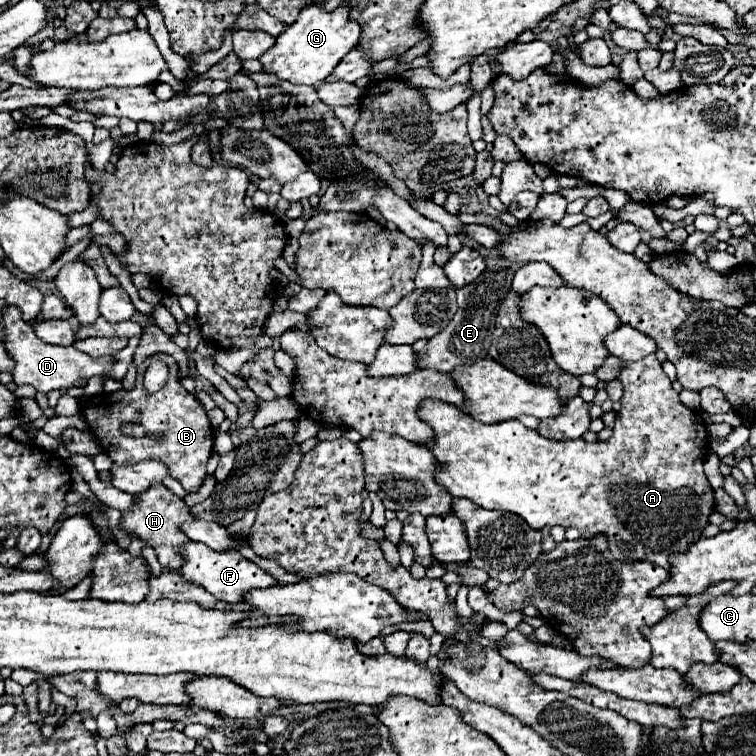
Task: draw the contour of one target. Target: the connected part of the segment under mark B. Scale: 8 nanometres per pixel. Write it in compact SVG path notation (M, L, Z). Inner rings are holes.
M155 354L153 358L159 358L169 366L169 378L159 392L147 394L147 390L143 388L143 374L149 366L149 360L145 360L137 368L135 390L131 392L117 390L113 394L97 394L85 400L81 404L81 410L85 412L85 420L89 422L91 432L97 436L101 450L109 454L117 466L137 464L143 460L159 460L169 466L169 472L173 474L173 478L179 480L187 492L195 492L207 474L207 460L213 452L213 430L199 400L183 388L179 380L179 366L173 360L173 356ZM121 422L143 424L147 436L145 438L123 436L119 432ZM163 434L165 438L159 438Z

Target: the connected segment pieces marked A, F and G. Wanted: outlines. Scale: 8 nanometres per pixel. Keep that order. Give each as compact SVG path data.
M655 354L639 362L623 362L617 378L623 382L621 410L615 420L615 432L605 442L585 442L583 438L553 442L537 430L525 428L519 420L481 424L453 404L441 400L421 402L419 418L435 432L435 438L427 446L439 462L437 482L453 496L469 498L481 508L519 514L533 530L561 526L565 530L577 528L581 538L603 534L613 558L619 562L645 560L671 570L669 556L687 552L701 538L715 510L713 488L703 474L703 458L707 456L705 422L679 400Z
M189 542L187 546L181 548L181 554L187 562L179 570L179 574L183 574L185 580L203 586L217 600L225 600L229 604L241 602L243 594L253 590L253 588L269 588L269 586L277 584L277 580L271 574L267 574L265 570L261 570L255 562L245 560L245 558L233 554L233 552L215 552L201 542Z
M311 2L301 10L299 18L287 26L287 30L277 38L275 46L269 48L259 60L265 72L275 72L281 80L289 80L293 84L317 84L323 82L333 68L341 62L341 58L359 44L361 28L357 22L349 20L349 6L341 6L337 10L327 12L323 6Z

